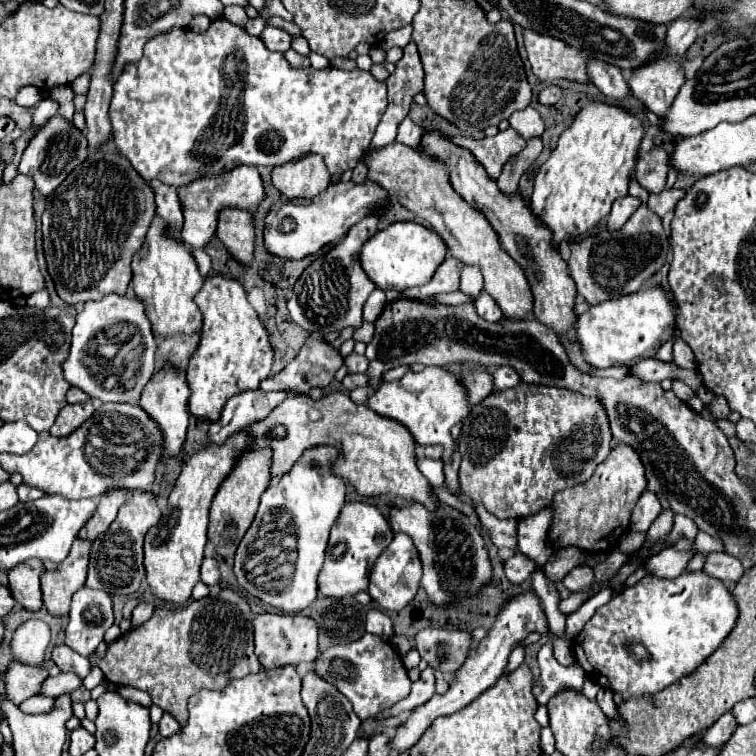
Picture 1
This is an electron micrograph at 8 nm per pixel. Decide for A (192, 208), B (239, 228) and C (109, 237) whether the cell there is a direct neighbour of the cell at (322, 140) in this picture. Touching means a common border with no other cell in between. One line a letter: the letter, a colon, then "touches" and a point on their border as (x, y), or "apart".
A: touches (218, 174)
B: apart
C: touches (130, 162)

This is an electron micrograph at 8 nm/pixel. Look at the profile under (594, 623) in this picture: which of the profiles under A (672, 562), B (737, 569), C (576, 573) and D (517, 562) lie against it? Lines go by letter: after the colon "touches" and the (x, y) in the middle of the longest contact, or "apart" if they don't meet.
A: touches (666, 578)
B: touches (714, 577)
C: apart
D: apart

